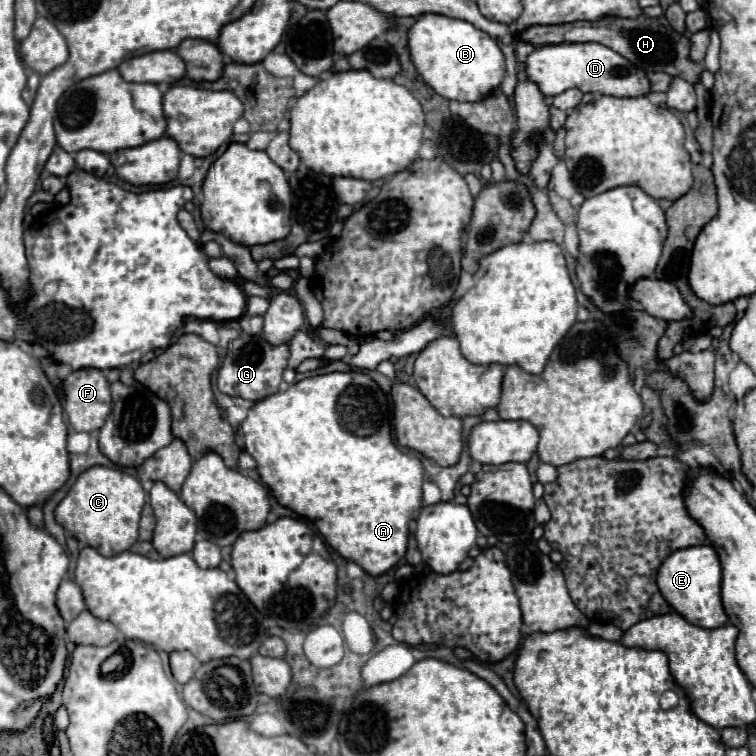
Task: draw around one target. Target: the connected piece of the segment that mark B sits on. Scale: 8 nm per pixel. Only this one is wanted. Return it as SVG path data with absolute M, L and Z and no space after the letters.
M426 13L412 25L408 45L418 73L438 95L446 99L480 101L502 83L506 63L498 43L468 21Z

